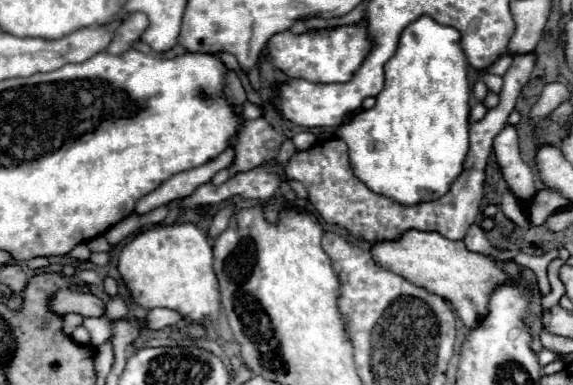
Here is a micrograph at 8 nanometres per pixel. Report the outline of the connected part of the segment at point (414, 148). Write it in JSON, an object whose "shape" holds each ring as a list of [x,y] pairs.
{"shape":[[[421,16],[401,32],[397,50],[385,64],[385,88],[377,104],[339,126],[335,136],[347,142],[357,178],[373,192],[405,206],[435,200],[463,170],[469,148],[469,94],[459,30]]]}

